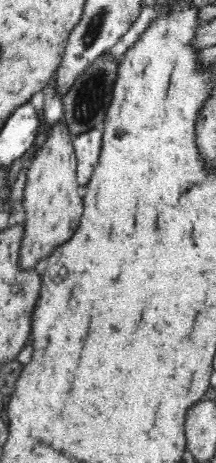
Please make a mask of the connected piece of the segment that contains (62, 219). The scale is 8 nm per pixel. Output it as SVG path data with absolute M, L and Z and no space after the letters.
M61 118L49 129L49 133L27 169L24 198L19 203L25 209L25 228L19 255L22 269L34 267L42 257L49 256L58 245L66 243L83 214L83 197L78 193L77 157L70 129Z

